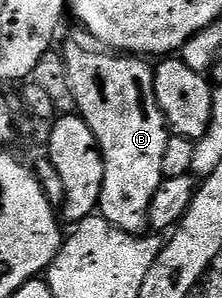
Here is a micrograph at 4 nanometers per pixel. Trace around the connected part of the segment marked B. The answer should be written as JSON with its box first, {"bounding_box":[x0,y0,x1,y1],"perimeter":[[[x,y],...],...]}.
{"bounding_box":[61,45,169,235],"perimeter":[[[71,45],[61,53],[67,64],[68,85],[76,101],[78,116],[87,120],[103,153],[105,183],[101,187],[98,212],[113,227],[126,233],[143,235],[149,229],[147,216],[149,207],[153,203],[153,195],[157,195],[157,191],[165,185],[163,164],[169,140],[169,126],[157,103],[154,68],[139,55],[116,55],[111,51],[99,52],[103,53],[94,53],[91,49]]]}

